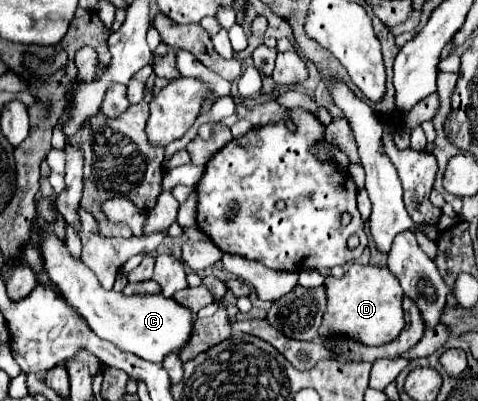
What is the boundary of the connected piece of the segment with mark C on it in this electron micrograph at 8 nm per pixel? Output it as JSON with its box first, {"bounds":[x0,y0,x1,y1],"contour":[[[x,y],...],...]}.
{"bounds":[40,236,196,364],"contour":[[[42,236],[40,252],[44,256],[44,266],[50,280],[62,292],[66,302],[78,310],[80,316],[84,316],[84,320],[90,324],[90,330],[98,338],[118,344],[120,350],[132,352],[154,364],[164,362],[168,354],[182,350],[184,344],[188,344],[196,314],[184,304],[178,304],[174,298],[166,298],[162,294],[124,296],[116,290],[104,290],[90,268],[86,268],[84,262],[74,260],[68,248],[56,236]]]}

